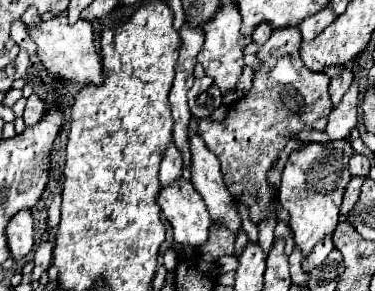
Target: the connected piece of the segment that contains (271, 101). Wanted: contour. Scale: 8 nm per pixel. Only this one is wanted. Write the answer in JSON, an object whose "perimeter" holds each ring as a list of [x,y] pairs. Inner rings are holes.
{"perimeter":[[[299,28],[273,30],[271,38],[255,54],[261,66],[253,72],[253,88],[229,108],[223,122],[213,122],[209,118],[199,120],[199,136],[205,140],[207,148],[217,154],[225,186],[239,188],[235,200],[249,206],[255,224],[273,210],[275,190],[267,180],[267,172],[277,162],[291,134],[305,128],[323,132],[333,110],[327,92],[329,76],[307,70],[299,58],[299,46]]]}

